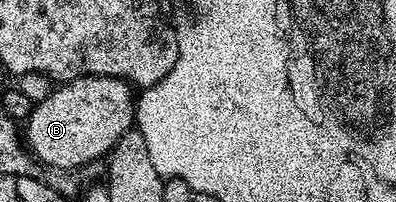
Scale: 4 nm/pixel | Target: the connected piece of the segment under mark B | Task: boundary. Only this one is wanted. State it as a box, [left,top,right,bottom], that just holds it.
[24,76,136,172]

